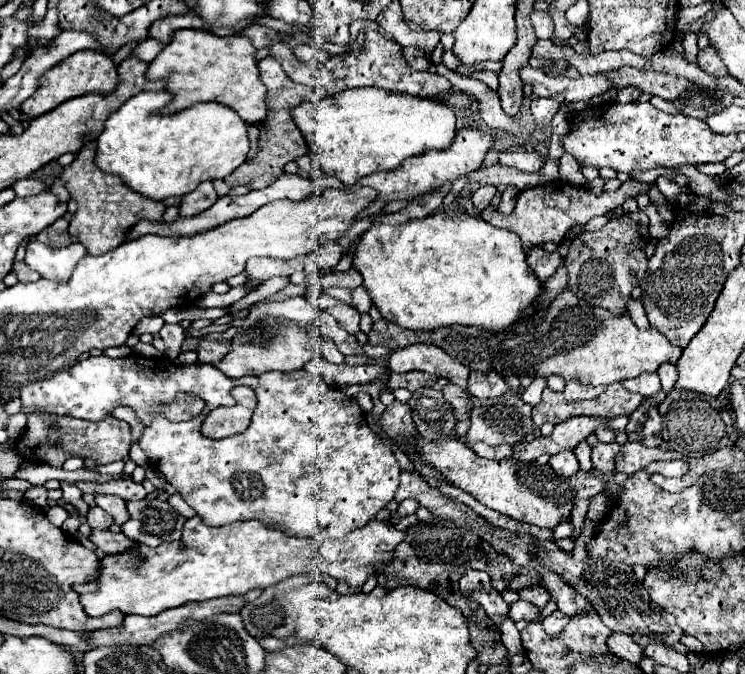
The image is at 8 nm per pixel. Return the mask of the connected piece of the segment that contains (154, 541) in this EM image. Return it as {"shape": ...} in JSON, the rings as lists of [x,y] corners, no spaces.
{"shape":[[[136,500],[126,502],[130,520],[122,526],[124,536],[146,546],[160,546],[162,542],[174,542],[182,536],[186,518],[178,514],[168,502]]]}

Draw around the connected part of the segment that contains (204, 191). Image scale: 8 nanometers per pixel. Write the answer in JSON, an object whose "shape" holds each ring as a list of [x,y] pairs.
{"shape":[[[204,182],[200,184],[194,192],[186,194],[182,198],[182,204],[180,204],[180,216],[196,216],[200,212],[204,212],[206,208],[210,208],[214,204],[214,200],[218,198],[212,182]]]}

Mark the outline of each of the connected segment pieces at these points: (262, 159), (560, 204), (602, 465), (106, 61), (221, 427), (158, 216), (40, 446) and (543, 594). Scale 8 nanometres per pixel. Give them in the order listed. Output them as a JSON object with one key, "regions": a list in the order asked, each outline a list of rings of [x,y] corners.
{"regions":[[[[270,56],[258,62],[258,70],[260,70],[260,80],[268,90],[266,92],[268,116],[266,116],[266,120],[262,120],[258,124],[260,136],[258,136],[258,152],[254,154],[254,158],[248,164],[242,164],[242,168],[238,168],[238,172],[232,172],[230,176],[224,178],[224,182],[230,187],[246,185],[250,190],[264,189],[272,184],[280,174],[284,174],[284,166],[288,162],[292,162],[308,152],[308,144],[306,144],[302,132],[298,130],[298,126],[294,124],[294,120],[290,116],[290,108],[296,108],[298,104],[308,102],[314,88],[296,84],[292,78],[288,78],[288,74],[282,70],[282,66]]],[[[556,180],[556,182],[550,182],[550,184],[542,184],[538,188],[522,190],[516,198],[516,208],[510,216],[498,214],[498,210],[484,210],[482,218],[496,228],[506,228],[506,230],[516,232],[520,236],[524,248],[540,246],[544,242],[558,244],[558,242],[562,242],[562,238],[566,236],[566,232],[570,228],[574,228],[578,224],[586,224],[594,216],[602,216],[602,214],[612,212],[614,208],[622,206],[624,200],[638,196],[638,192],[648,192],[650,186],[652,184],[628,180],[616,192],[604,192],[602,196],[596,196],[596,194],[588,192],[586,188],[576,188],[576,186],[572,186],[564,180]]],[[[598,442],[592,448],[592,464],[594,468],[598,468],[604,474],[614,474],[614,458],[620,452],[620,446],[616,442],[610,444],[602,444]]],[[[80,50],[70,54],[66,60],[62,60],[54,68],[50,68],[50,72],[42,74],[42,80],[38,80],[38,88],[34,96],[30,96],[30,100],[24,100],[22,108],[18,110],[30,118],[38,118],[74,96],[84,96],[84,94],[90,94],[92,90],[98,90],[94,94],[108,94],[116,86],[118,86],[118,72],[112,58],[106,58],[102,52],[96,52],[96,50]]],[[[236,386],[231,390],[236,400],[233,406],[218,406],[214,408],[202,426],[202,434],[208,438],[228,438],[234,434],[242,434],[252,420],[252,414],[257,406],[255,392],[247,386]]],[[[90,140],[78,152],[76,160],[62,170],[62,176],[60,176],[72,200],[78,204],[78,210],[72,214],[72,220],[70,220],[70,236],[74,236],[80,244],[84,244],[86,254],[92,254],[92,256],[104,254],[114,246],[122,244],[126,240],[126,232],[134,224],[138,224],[138,220],[162,222],[162,214],[164,214],[162,202],[146,200],[144,196],[124,186],[118,176],[102,172],[94,164],[94,156],[96,156],[96,144],[94,140]]],[[[28,414],[28,426],[24,434],[16,440],[16,450],[22,458],[32,464],[48,464],[54,468],[62,468],[62,464],[71,456],[90,458],[94,464],[108,464],[116,460],[124,460],[130,450],[130,426],[112,414],[102,418],[100,422],[78,420],[70,416],[56,414]]],[[[542,586],[522,588],[518,594],[520,594],[520,598],[522,598],[522,600],[536,604],[540,610],[542,610],[542,608],[548,604],[548,600],[550,600],[550,594],[548,594],[548,592],[546,592],[546,588],[542,588]]]]}

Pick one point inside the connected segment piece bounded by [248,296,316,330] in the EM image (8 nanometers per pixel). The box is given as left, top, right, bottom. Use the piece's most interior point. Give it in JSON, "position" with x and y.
{"position":[296,309]}

